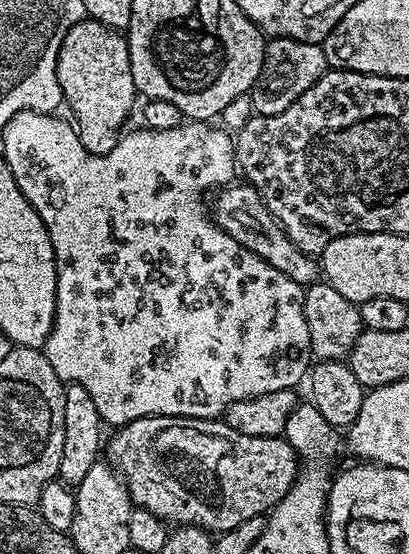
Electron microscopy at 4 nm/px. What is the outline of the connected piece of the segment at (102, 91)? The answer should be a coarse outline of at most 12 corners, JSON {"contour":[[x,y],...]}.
{"contour":[[74,24],[56,79],[92,154],[138,101],[127,37]]}

